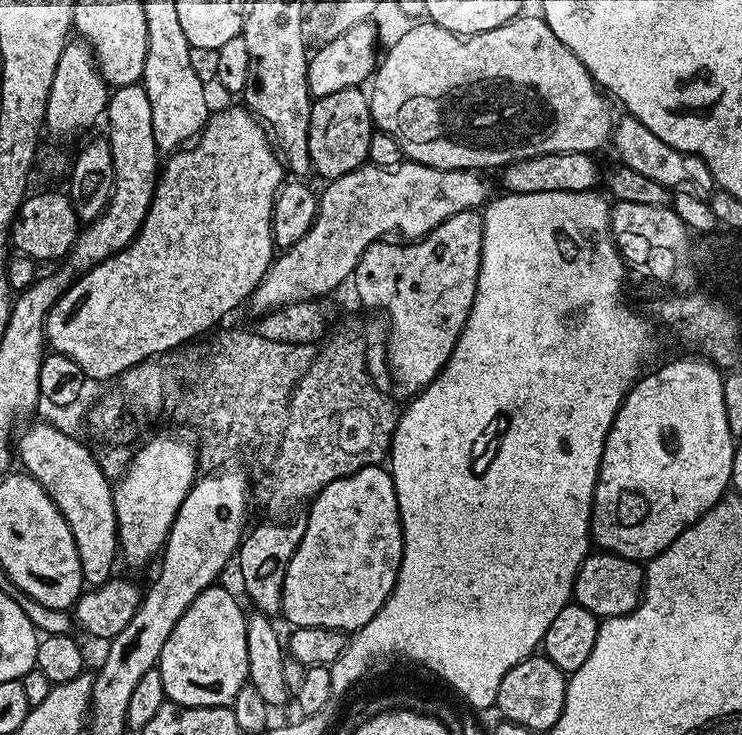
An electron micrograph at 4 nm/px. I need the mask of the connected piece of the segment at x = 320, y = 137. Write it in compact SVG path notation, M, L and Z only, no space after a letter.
M363 87L338 90L338 94L319 97L310 110L308 145L312 172L330 181L337 180L342 174L350 174L356 168L363 168L368 159L373 131L372 102Z

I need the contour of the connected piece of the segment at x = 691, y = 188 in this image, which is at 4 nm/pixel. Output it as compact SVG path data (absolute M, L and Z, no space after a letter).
M627 114L621 115L614 128L614 144L620 151L619 159L630 170L639 170L641 174L646 174L646 178L654 178L654 182L662 182L669 190L679 190L686 194L694 194L699 200L708 200L714 191L714 181L710 166L697 156L687 156L674 146L662 142L654 130L646 130L642 122L638 122L636 116Z

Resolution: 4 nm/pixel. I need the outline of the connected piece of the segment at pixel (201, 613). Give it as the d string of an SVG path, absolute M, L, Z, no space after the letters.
M209 582L199 588L190 602L178 614L162 653L162 667L166 674L169 697L184 700L188 704L209 704L219 708L235 709L236 705L252 688L254 674L254 631L248 622L250 612L243 599L224 584Z

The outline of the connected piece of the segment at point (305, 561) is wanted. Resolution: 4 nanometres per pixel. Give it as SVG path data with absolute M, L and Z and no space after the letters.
M391 471L367 472L334 486L311 509L308 528L303 529L302 550L292 567L288 583L287 619L300 628L310 626L361 626L377 616L398 582L404 561L408 519L396 477Z

